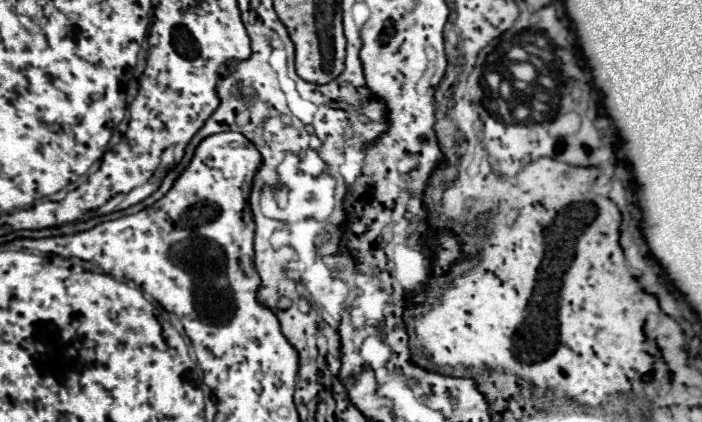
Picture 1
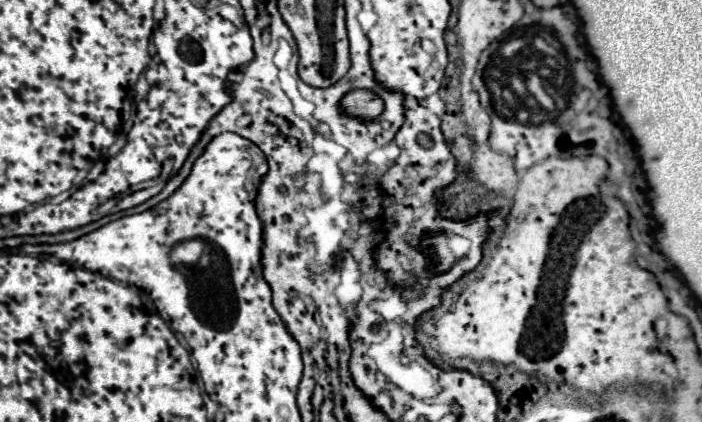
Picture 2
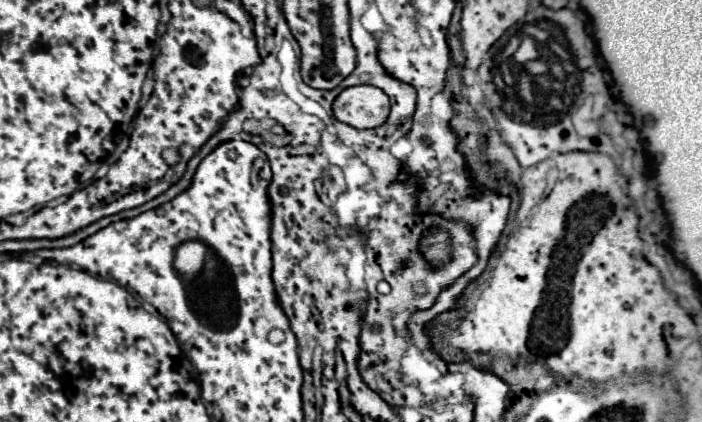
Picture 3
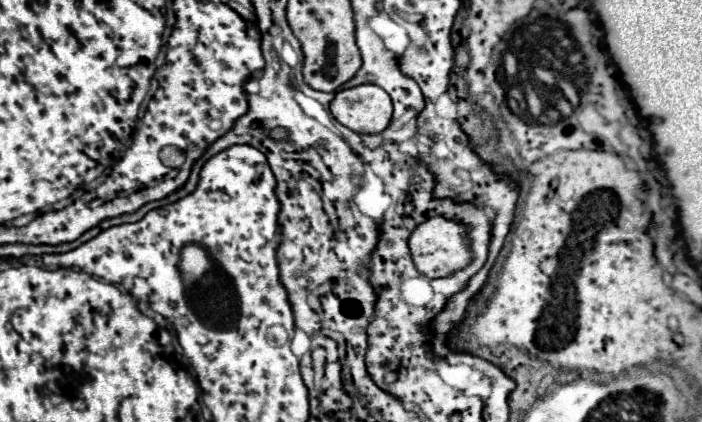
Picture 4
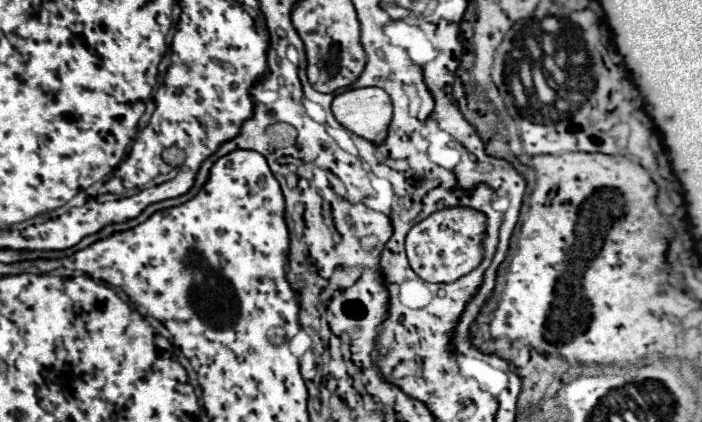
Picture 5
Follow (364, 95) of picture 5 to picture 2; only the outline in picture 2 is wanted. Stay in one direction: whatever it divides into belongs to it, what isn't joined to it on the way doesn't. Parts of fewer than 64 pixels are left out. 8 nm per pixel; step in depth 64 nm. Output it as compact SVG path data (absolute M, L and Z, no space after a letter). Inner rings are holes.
M366 88L350 90L342 100L340 100L340 112L344 112L350 118L358 118L362 122L372 122L384 112L384 100Z

